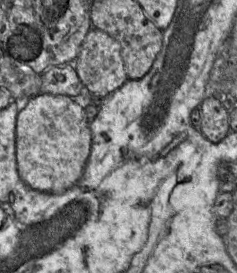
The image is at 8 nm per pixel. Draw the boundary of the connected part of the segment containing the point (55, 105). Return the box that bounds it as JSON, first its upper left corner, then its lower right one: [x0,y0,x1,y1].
[16,94,92,193]

